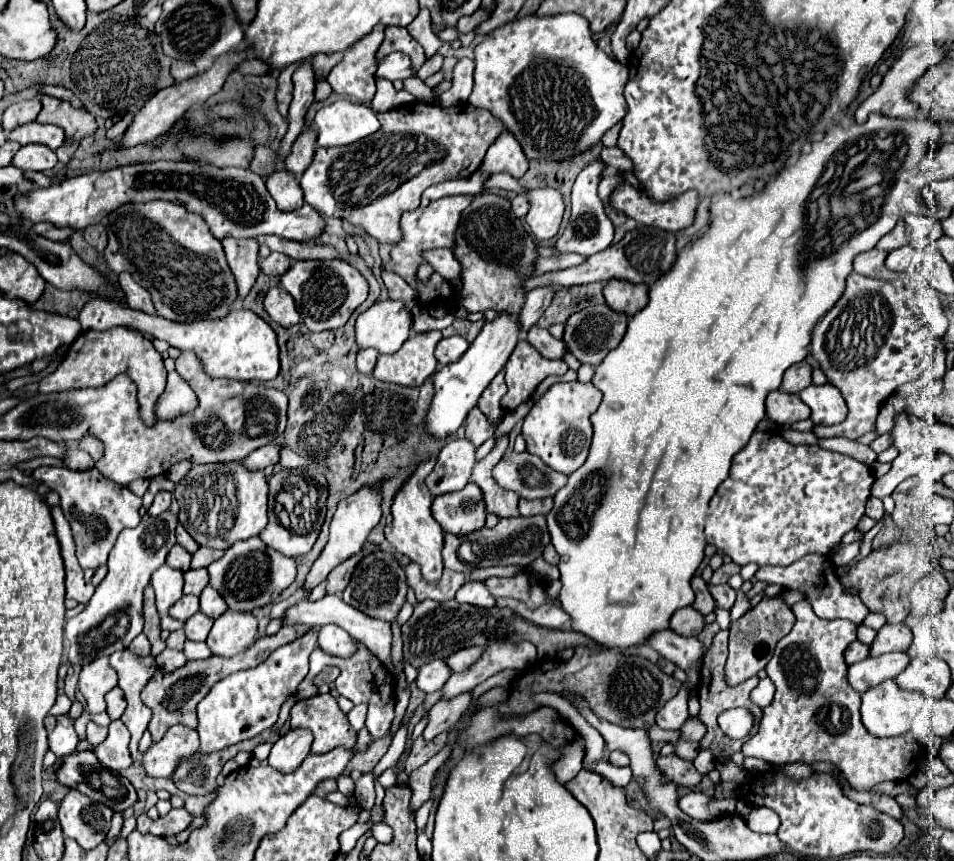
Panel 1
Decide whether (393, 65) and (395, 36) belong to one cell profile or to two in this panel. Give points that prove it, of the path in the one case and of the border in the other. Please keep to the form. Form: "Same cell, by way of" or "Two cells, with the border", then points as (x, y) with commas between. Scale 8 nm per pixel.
Two cells, with the border (378, 62), (383, 61), (388, 54), (403, 52), (411, 59), (413, 69), (416, 72)

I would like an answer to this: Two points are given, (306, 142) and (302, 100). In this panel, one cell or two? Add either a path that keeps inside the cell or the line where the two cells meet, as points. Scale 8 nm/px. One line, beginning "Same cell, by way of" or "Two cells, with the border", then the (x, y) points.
Two cells, with the border (281, 162), (288, 156), (289, 151), (292, 149), (292, 144), (305, 128)

